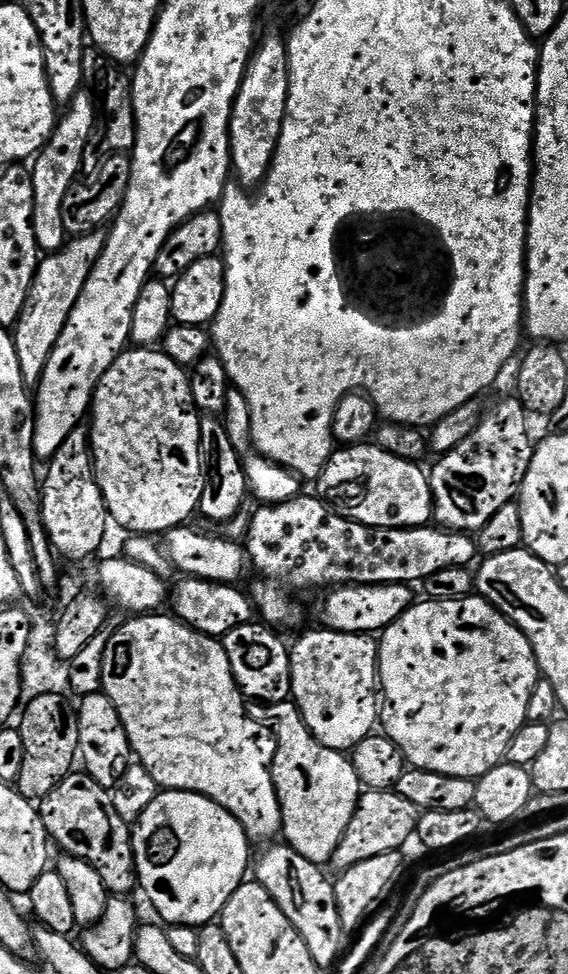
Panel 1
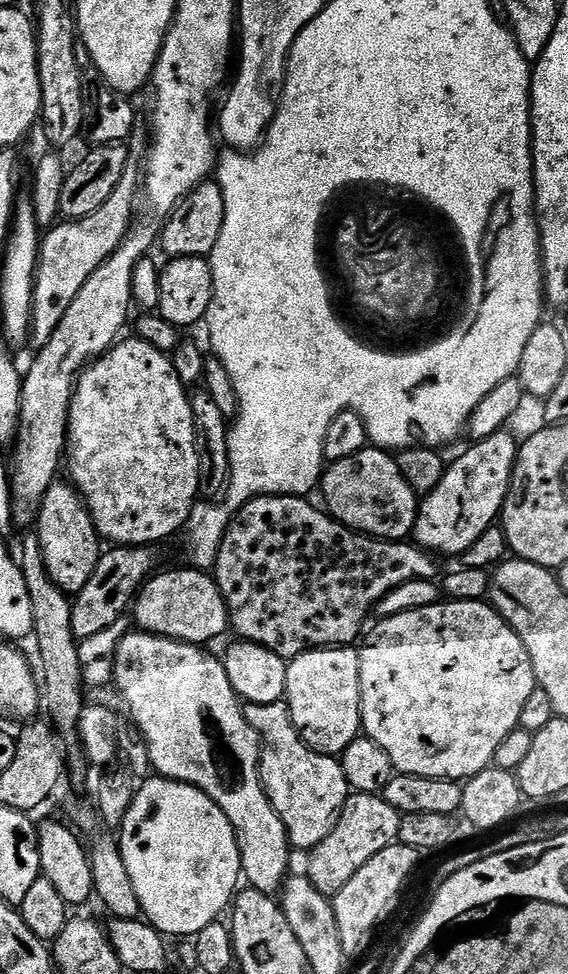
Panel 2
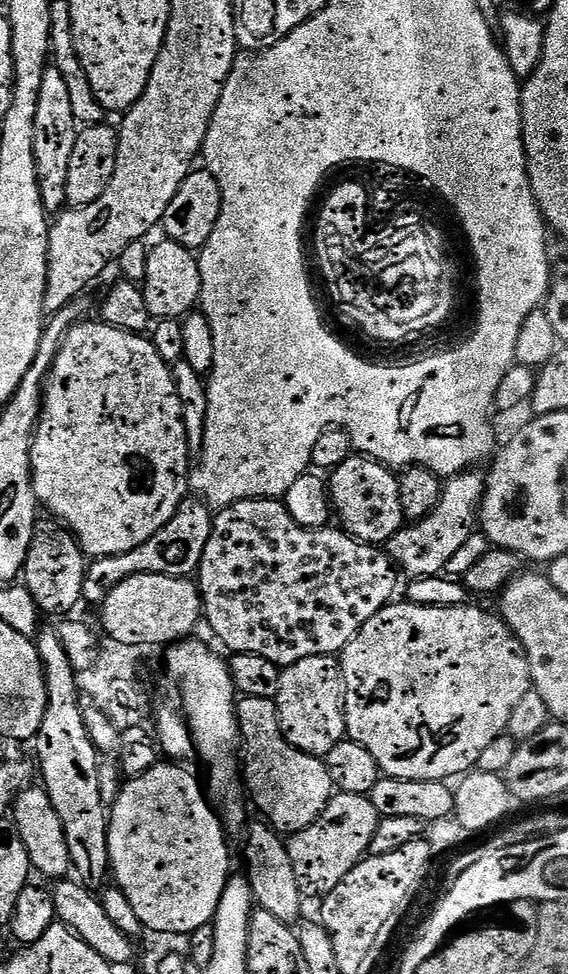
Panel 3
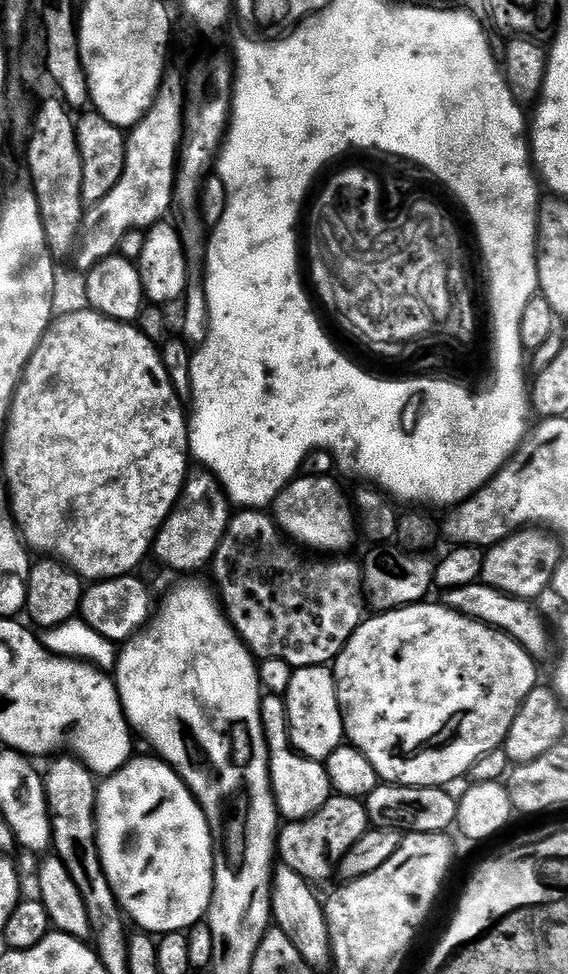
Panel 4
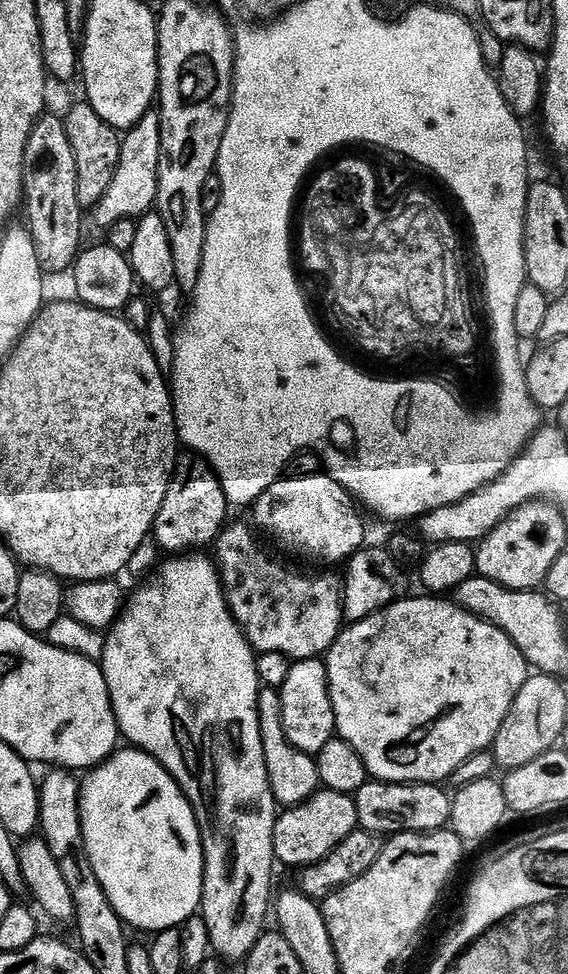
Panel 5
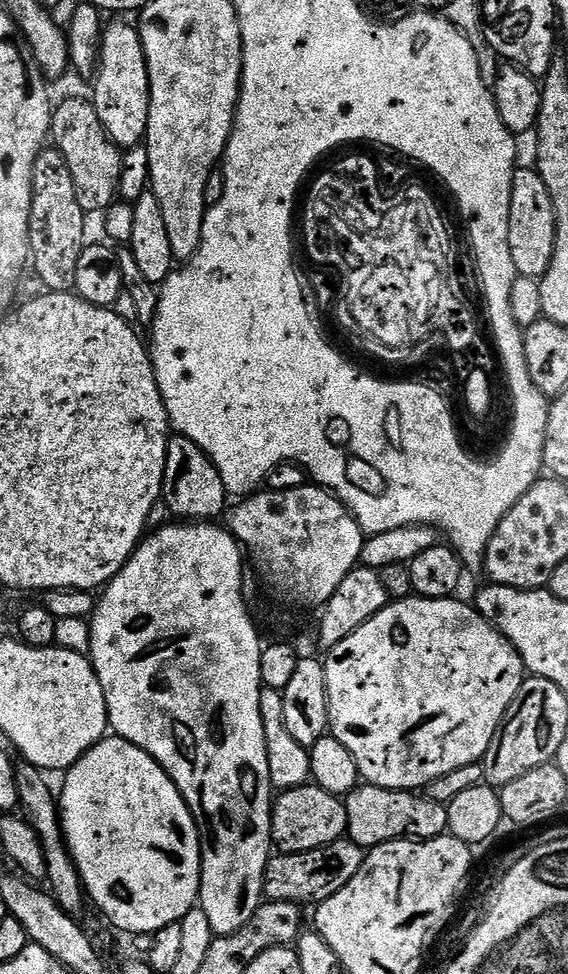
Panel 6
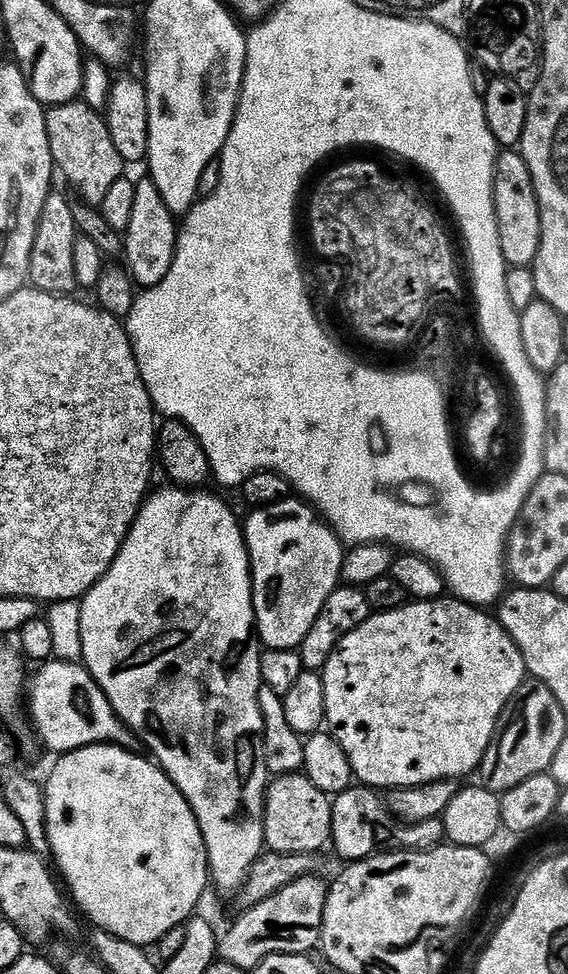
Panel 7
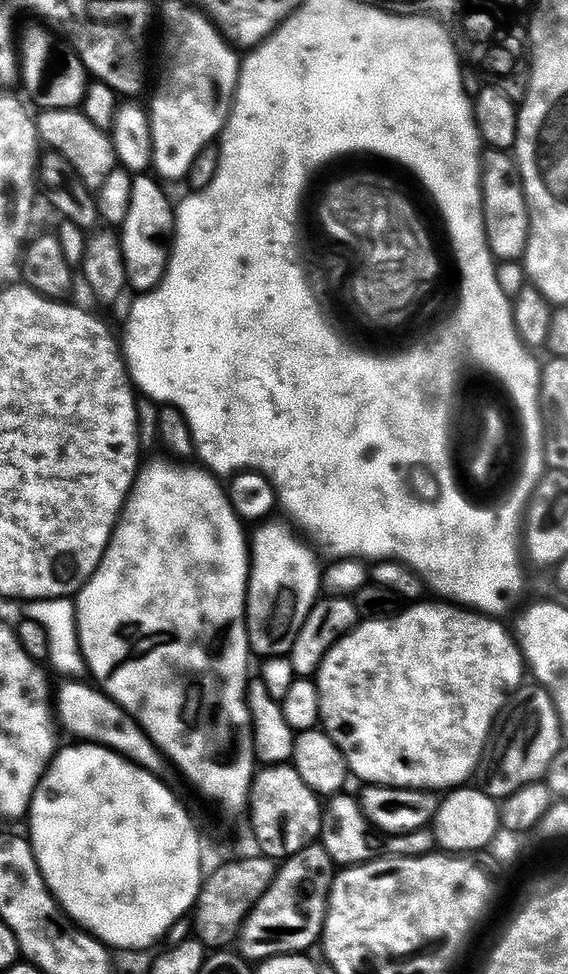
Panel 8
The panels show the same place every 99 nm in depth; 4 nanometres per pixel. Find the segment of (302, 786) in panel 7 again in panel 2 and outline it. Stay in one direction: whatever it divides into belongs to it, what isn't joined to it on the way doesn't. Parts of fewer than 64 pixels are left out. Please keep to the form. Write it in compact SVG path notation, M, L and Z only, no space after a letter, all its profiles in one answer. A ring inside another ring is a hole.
M358 792L349 795L340 811L340 817L336 820L334 830L318 842L316 848L307 853L308 869L306 875L311 884L314 885L322 895L334 897L374 854L386 850L386 846L397 843L400 834L401 813L394 810L384 800L383 795L373 794L371 792Z

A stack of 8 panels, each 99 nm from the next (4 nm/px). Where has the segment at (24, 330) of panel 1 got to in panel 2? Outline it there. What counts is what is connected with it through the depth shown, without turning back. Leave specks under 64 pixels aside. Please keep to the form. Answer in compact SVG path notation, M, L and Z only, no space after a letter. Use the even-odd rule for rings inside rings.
M130 166L122 174L114 194L81 220L68 220L49 227L43 233L40 246L40 263L36 265L36 285L32 291L32 326L30 329L31 343L36 343L37 349L46 346L58 330L58 322L70 310L70 302L78 298L78 290L118 250L128 234L128 229L134 223L134 213L138 208L138 193L142 188L142 176L135 167ZM137 172L137 173L136 173ZM64 223L64 224L63 224Z

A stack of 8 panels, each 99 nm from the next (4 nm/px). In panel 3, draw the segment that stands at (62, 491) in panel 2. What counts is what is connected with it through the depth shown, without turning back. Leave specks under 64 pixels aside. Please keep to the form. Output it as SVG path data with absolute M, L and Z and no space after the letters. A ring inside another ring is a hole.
M55 526L37 531L36 537L32 540L30 554L26 558L26 566L22 573L22 584L28 588L37 609L46 617L60 616L63 612L72 612L80 604L80 599L85 599L86 585L88 583L88 570L90 567L89 557L85 555L84 549L80 547L75 536L63 526Z

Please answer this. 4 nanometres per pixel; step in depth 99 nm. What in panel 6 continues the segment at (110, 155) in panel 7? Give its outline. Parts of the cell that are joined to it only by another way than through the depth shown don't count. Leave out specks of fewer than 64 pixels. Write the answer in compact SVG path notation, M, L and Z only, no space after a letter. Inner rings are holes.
M91 99L64 101L53 107L50 140L62 158L66 158L66 166L70 166L70 178L74 178L74 194L78 194L78 206L82 206L86 214L103 214L109 206L117 203L124 152L112 141L110 134L106 134L106 126L102 126L102 118L98 118L98 110Z

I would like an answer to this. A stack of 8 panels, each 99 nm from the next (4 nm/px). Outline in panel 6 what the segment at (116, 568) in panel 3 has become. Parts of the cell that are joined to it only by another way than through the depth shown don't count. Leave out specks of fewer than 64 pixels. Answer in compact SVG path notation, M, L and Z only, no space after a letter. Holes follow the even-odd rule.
M179 434L168 437L166 446L166 474L164 475L164 490L162 493L163 507L173 512L180 522L212 522L216 515L225 511L230 497L222 482L222 474L210 462L210 458L190 438Z

